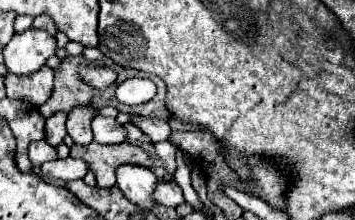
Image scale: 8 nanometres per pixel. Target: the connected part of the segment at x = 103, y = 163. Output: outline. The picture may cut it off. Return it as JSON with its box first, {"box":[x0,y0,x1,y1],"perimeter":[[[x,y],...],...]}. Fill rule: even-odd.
{"box":[71,142,151,188],"perimeter":[[[91,142],[87,146],[75,144],[71,148],[71,156],[81,158],[89,164],[89,168],[97,176],[99,188],[111,188],[117,182],[117,168],[123,164],[137,164],[151,168],[151,156],[135,144],[123,142],[123,144],[111,144],[111,146],[99,146],[97,142]]]}

